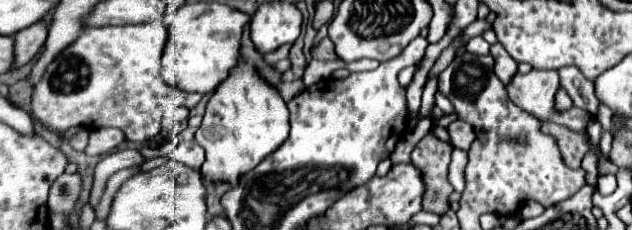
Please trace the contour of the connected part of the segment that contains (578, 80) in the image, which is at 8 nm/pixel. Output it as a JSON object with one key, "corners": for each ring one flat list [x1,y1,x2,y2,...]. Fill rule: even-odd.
{"corners":[[576,66,558,68,560,84,574,100,574,106,588,110,592,116,598,114,598,98,594,94,594,83,584,78,584,74]]}

